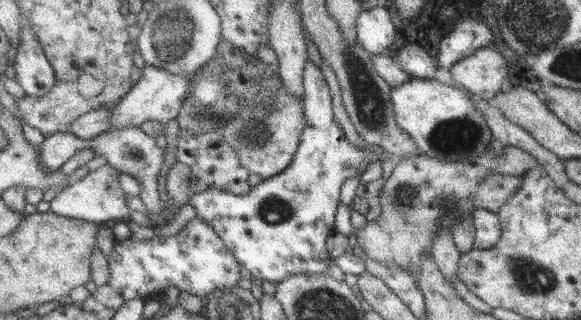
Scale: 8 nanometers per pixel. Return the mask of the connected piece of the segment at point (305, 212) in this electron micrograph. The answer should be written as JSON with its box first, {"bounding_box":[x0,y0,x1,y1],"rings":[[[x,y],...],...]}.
{"bounding_box":[188,61,385,284],"rings":[[[313,61],[304,67],[304,116],[305,127],[293,161],[287,169],[273,177],[263,178],[245,196],[219,190],[206,190],[194,194],[188,201],[195,207],[196,217],[206,221],[217,232],[226,246],[234,252],[238,262],[249,269],[255,277],[277,284],[288,275],[326,273],[333,259],[328,252],[327,238],[335,231],[335,211],[340,204],[340,192],[345,179],[361,174],[367,165],[385,156],[376,149],[353,146],[345,138],[341,126],[333,116],[329,85],[323,73]]]}

